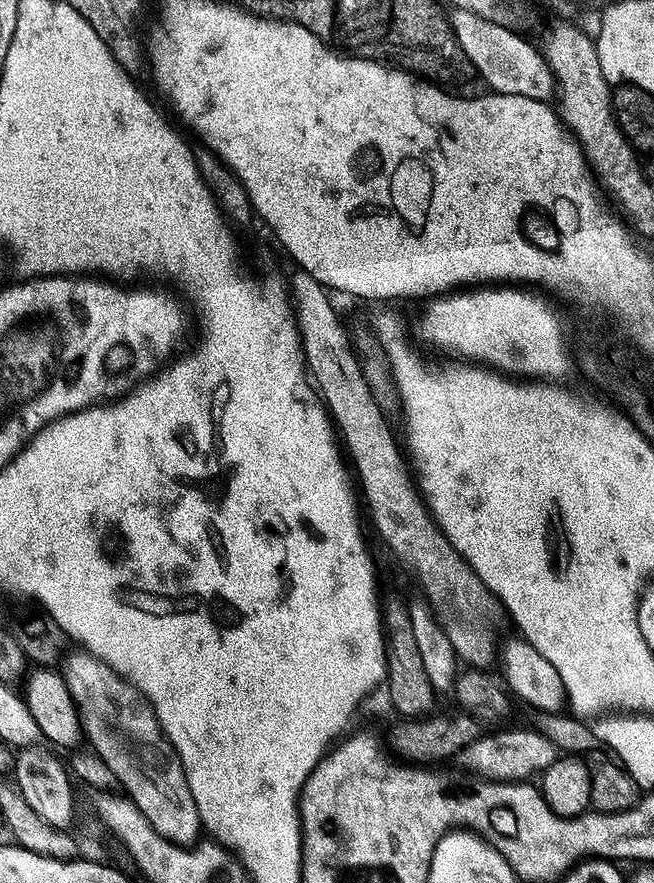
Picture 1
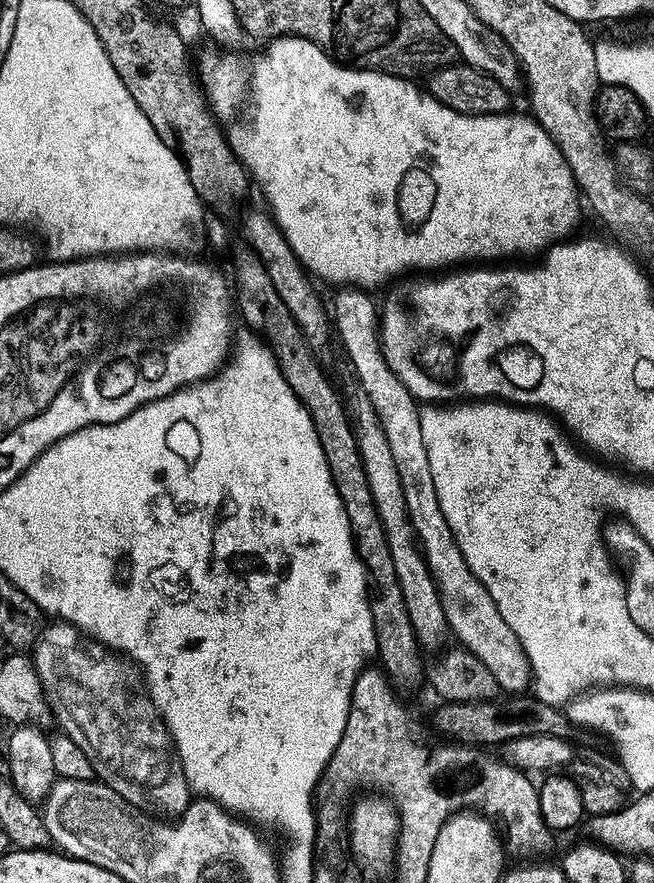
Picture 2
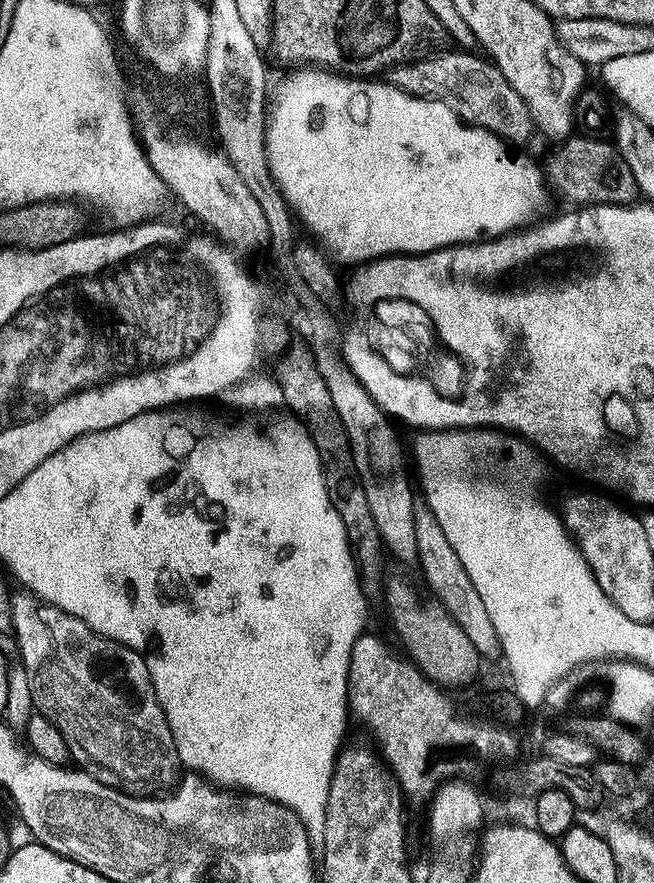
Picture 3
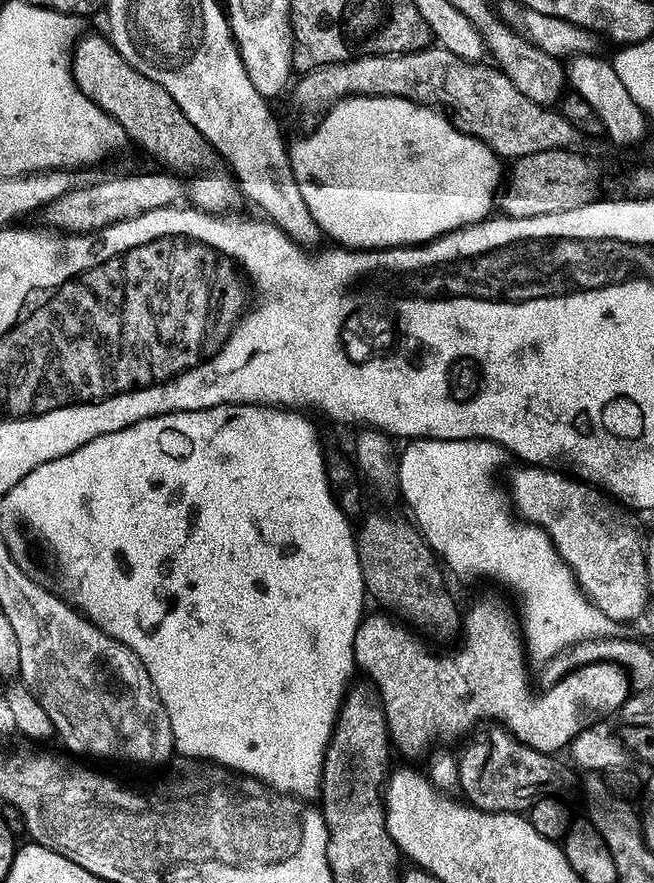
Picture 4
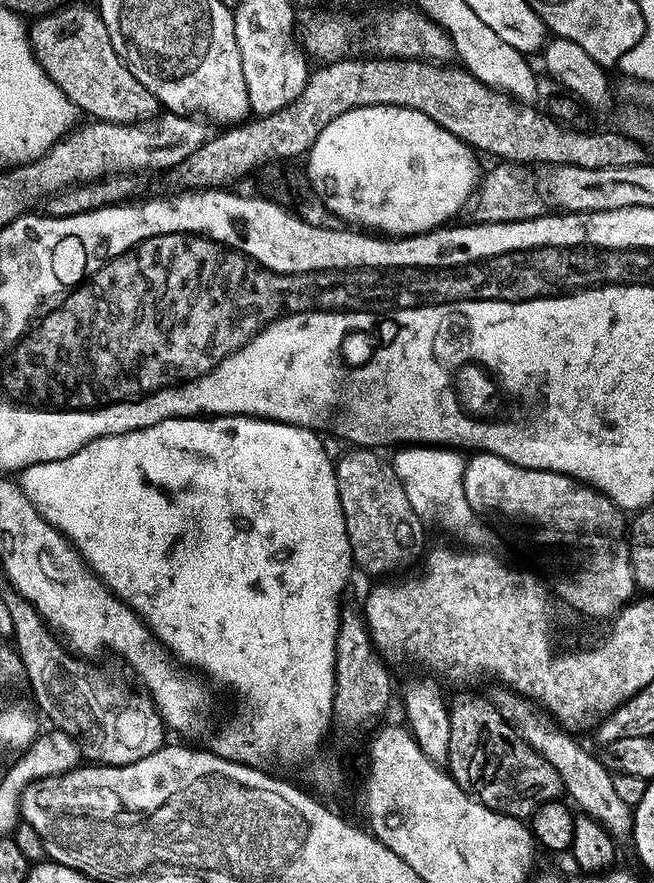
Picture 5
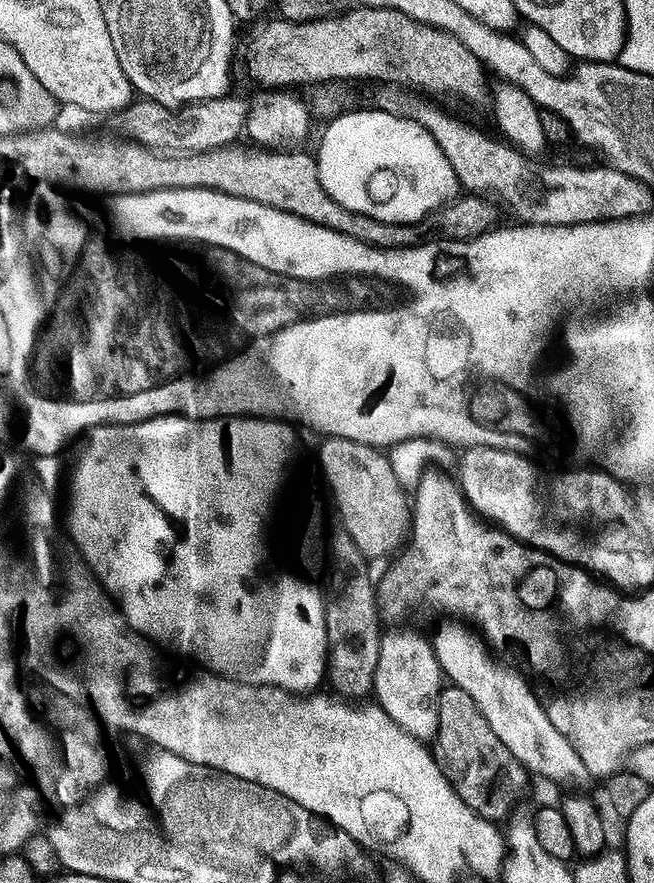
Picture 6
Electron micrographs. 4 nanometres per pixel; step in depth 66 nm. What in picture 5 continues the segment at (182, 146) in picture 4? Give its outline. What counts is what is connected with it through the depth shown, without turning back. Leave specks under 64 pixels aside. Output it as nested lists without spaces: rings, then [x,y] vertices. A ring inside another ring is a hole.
[[[66,4],[37,17],[31,24],[28,28],[28,44],[37,63],[81,113],[86,112],[92,115],[89,117],[109,124],[143,123],[159,113],[159,100],[130,74],[127,64],[114,50],[109,29],[97,9],[80,4]]]

